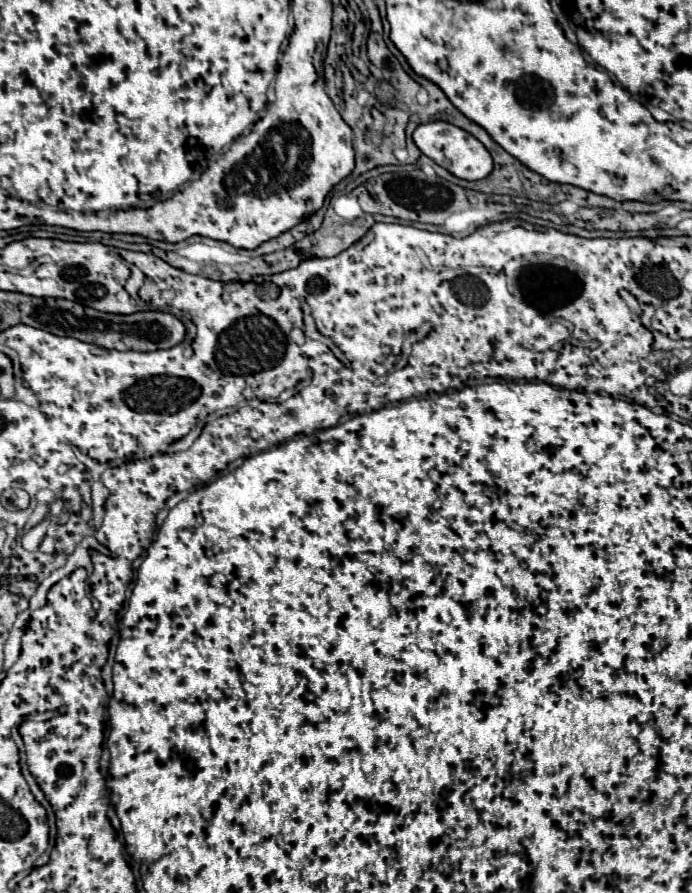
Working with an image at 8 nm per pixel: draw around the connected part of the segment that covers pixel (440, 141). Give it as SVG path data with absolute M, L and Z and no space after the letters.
M448 122L420 124L414 130L414 142L424 156L428 156L438 166L446 168L448 172L452 172L454 176L458 176L462 180L482 180L492 172L492 156L488 154L488 150L472 134L468 134L462 128L452 126Z

